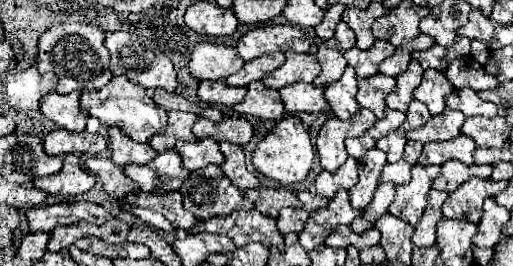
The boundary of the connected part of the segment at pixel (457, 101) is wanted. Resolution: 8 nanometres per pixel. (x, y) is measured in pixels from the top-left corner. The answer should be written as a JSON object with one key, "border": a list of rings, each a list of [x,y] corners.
{"border":[[[453,89],[453,93],[445,99],[445,103],[449,109],[461,111],[465,117],[471,117],[471,115],[495,117],[497,115],[497,105],[479,99],[473,89]]]}

